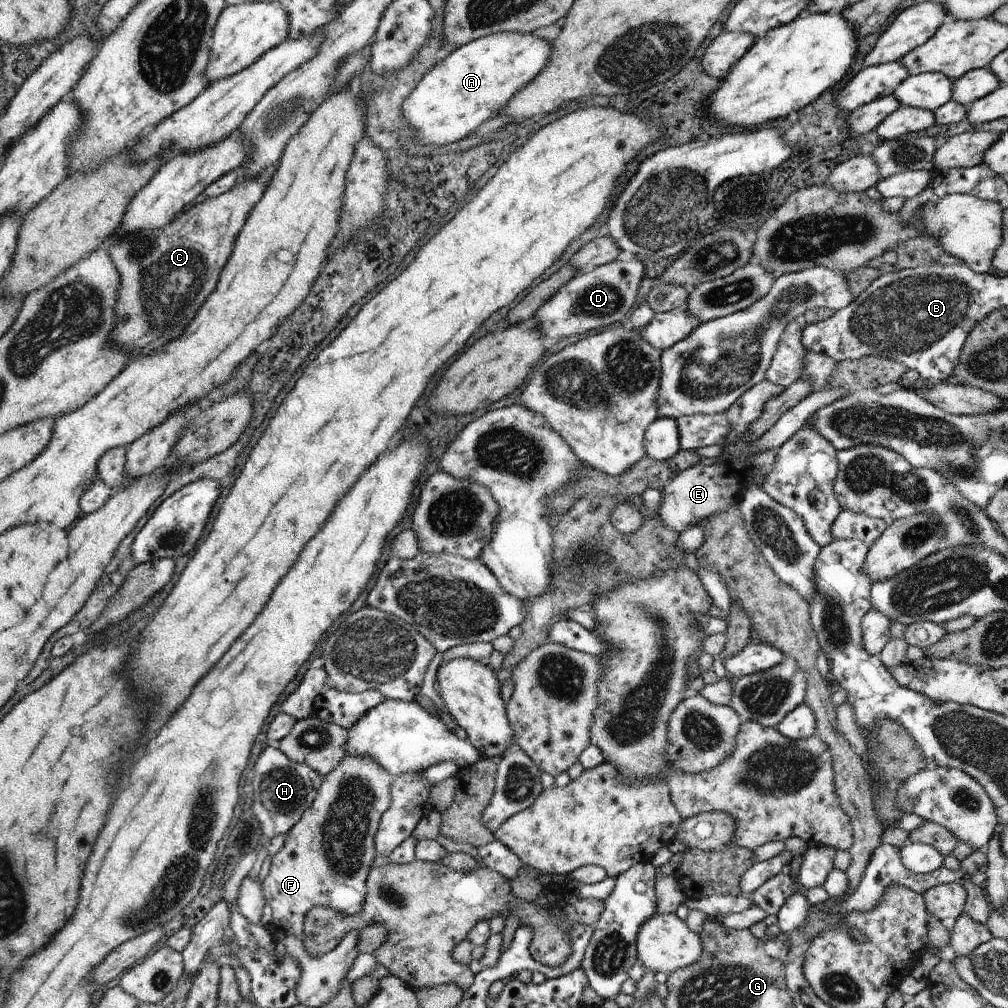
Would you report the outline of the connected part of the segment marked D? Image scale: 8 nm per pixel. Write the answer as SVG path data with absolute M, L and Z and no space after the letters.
M632 258L614 260L591 272L578 274L538 308L533 320L539 324L544 337L562 339L621 323L634 307L645 268L645 262Z

